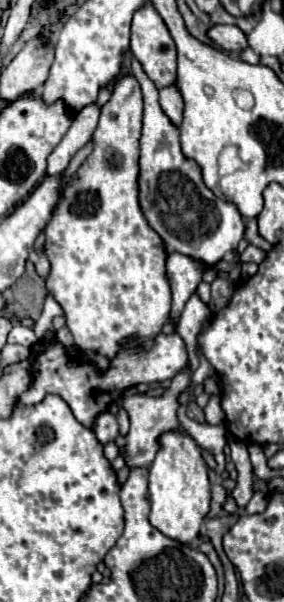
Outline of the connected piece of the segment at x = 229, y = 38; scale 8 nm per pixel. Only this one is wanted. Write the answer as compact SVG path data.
M216 24L212 26L206 36L218 44L220 48L228 50L228 52L240 52L242 48L248 46L244 32L238 26L224 26L224 24Z

